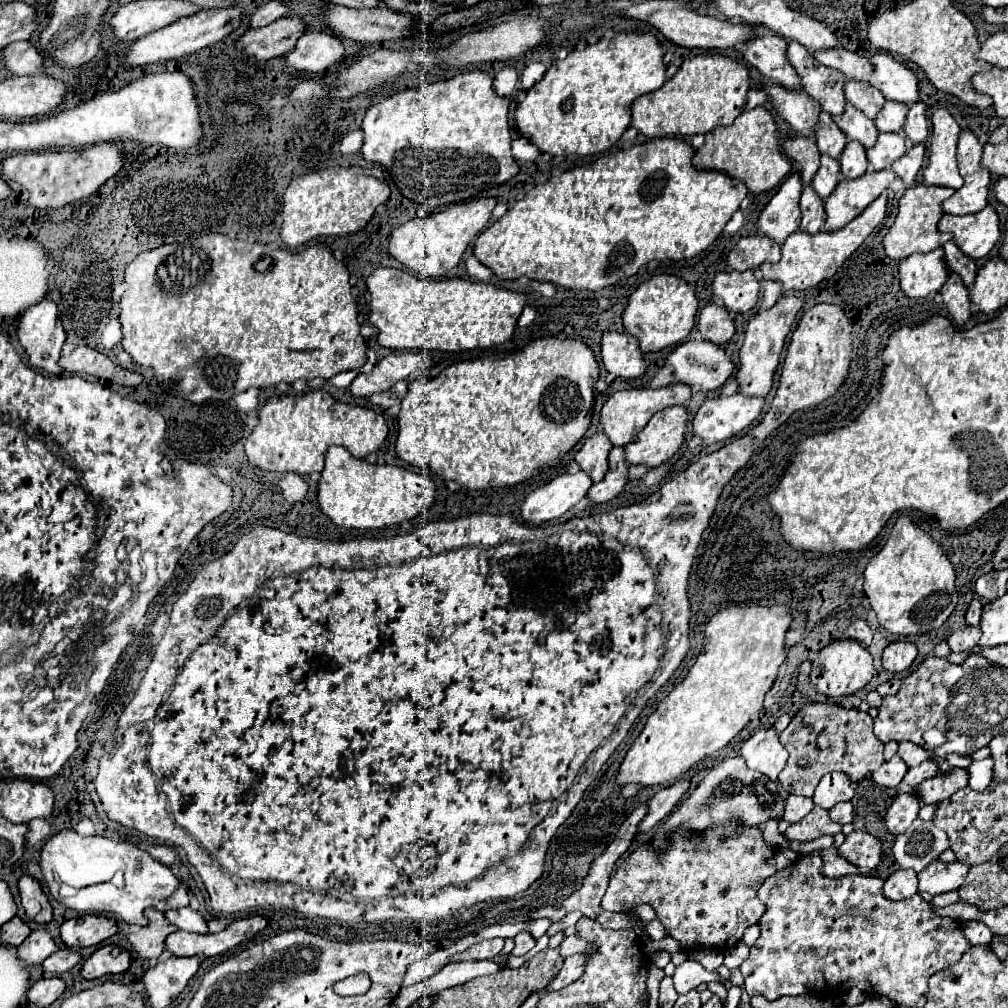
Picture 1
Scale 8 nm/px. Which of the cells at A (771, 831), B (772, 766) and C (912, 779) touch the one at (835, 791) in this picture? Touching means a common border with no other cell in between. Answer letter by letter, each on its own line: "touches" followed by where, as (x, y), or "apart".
A: apart
B: apart
C: apart

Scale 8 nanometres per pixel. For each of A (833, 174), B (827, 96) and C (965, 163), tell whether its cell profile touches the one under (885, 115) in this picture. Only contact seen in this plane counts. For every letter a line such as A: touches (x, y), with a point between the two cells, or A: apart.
A: apart
B: apart
C: apart

